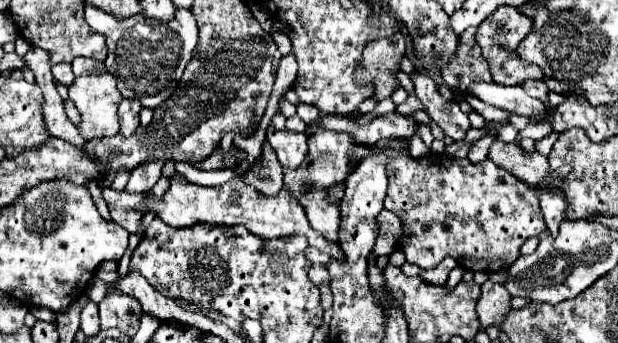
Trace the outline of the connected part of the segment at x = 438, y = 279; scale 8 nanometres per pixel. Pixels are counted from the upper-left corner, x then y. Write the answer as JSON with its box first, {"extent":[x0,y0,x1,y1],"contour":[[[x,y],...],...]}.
{"extent":[422,257,456,285],"contour":[[[446,257],[444,261],[440,261],[434,269],[428,269],[428,271],[422,271],[422,281],[424,283],[430,283],[430,285],[444,285],[450,271],[456,267],[456,261],[452,257]]]}

